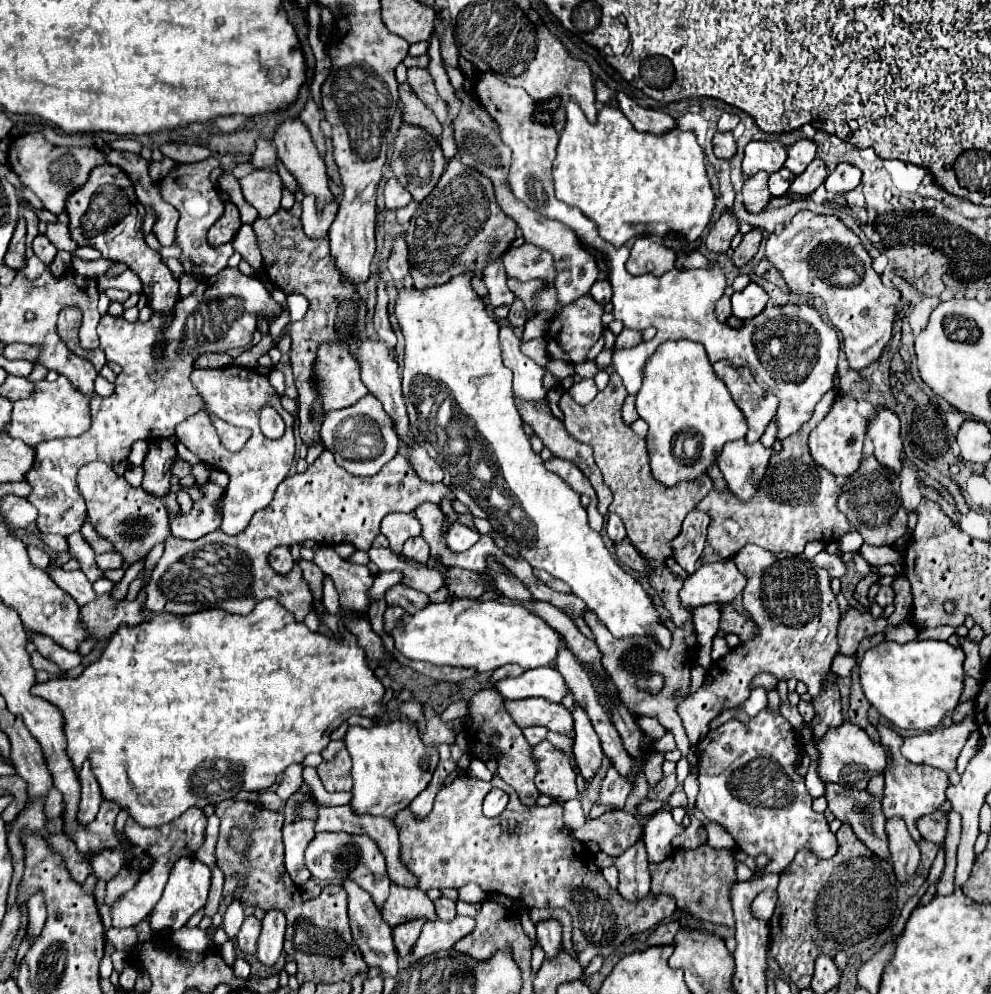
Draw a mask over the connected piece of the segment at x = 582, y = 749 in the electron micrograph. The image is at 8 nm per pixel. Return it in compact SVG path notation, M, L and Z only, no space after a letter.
M577 705L573 711L573 719L575 719L573 757L575 757L575 763L577 763L579 773L585 779L585 783L591 783L591 779L595 777L595 773L601 767L601 743L599 743L599 737L595 733L593 725L589 723L589 717Z

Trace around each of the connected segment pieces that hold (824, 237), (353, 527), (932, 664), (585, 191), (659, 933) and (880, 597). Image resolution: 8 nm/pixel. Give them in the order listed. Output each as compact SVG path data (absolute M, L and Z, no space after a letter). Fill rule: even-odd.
M799 211L781 233L771 233L765 241L765 257L773 263L773 267L781 273L787 287L795 295L819 297L823 301L823 309L833 323L835 329L843 335L843 349L849 361L849 367L857 373L873 365L887 343L891 341L891 329L895 315L901 307L901 293L893 287L885 287L881 277L873 269L873 259L867 249L861 245L859 237L835 215L817 215L811 211Z
M325 449L305 473L287 477L277 487L273 501L257 511L247 529L239 535L225 535L221 529L215 529L197 541L169 537L165 541L165 553L147 585L147 611L189 615L205 609L225 609L229 613L247 615L261 599L271 597L291 611L297 621L303 621L305 615L313 611L313 597L302 570L295 564L287 575L271 571L267 561L271 549L277 545L292 546L313 540L325 545L349 541L357 549L369 551L373 539L379 535L379 523L385 515L395 511L411 513L425 501L439 505L443 497L453 499L443 483L427 483L419 479L403 455L395 455L373 477L347 475L331 455L333 453Z
M883 641L877 647L871 647L863 661L861 661L861 685L867 701L871 707L879 711L881 717L885 717L889 723L901 729L917 729L917 731L931 731L935 729L941 719L953 711L959 703L959 697L965 687L965 671L963 671L965 653L961 647L953 647L947 641L909 641L909 643L895 643L895 641Z
M571 99L565 103L565 113L567 121L559 137L557 157L553 161L557 199L565 201L567 205L579 207L589 219L593 219L593 223L597 223L601 237L615 247L621 247L623 243L627 243L627 239L641 233L663 237L665 233L675 231L681 233L687 241L695 241L697 237L701 237L703 229L711 221L713 191L705 173L705 155L693 131L671 129L661 135L639 133L637 129L633 129L629 119L611 105L605 105L599 111L597 123L589 123L577 103ZM609 125L613 125L613 131L607 131Z
M671 921L671 923L663 923L659 925L647 939L647 945L669 945L675 939L675 933L681 929L679 921Z
M891 585L881 587L881 589L879 589L879 593L877 593L877 597L875 597L875 601L877 601L881 607L891 605L891 603L893 603L893 599L895 599L895 591L893 591L893 587L891 587Z

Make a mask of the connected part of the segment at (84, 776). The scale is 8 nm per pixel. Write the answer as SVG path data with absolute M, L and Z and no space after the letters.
M89 759L79 769L79 783L81 783L81 803L79 803L77 819L79 819L79 823L87 825L95 819L95 815L99 811L99 805L103 801L103 795L101 795L99 783L97 783L93 771L91 771L91 761Z

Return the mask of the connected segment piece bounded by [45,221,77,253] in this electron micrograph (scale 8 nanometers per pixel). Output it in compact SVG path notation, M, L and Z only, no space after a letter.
M47 223L47 231L45 231L45 235L47 235L47 239L57 247L57 249L65 249L65 251L75 251L77 249L77 245L75 245L75 241L71 241L69 239L69 229L67 229L67 225L63 225L63 223Z

